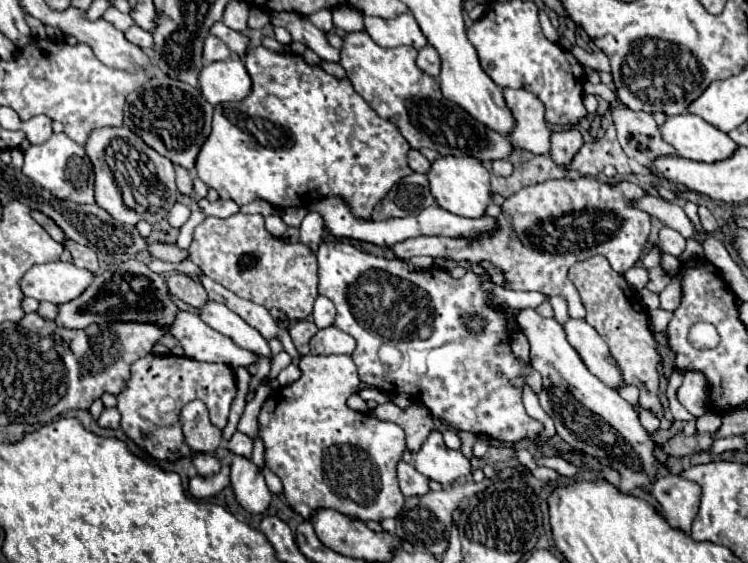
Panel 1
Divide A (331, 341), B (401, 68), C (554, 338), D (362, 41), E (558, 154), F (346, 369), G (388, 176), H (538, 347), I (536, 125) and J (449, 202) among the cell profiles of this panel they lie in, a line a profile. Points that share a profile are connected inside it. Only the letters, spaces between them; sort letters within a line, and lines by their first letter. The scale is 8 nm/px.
A
B D
C H
E
F
G
I
J

